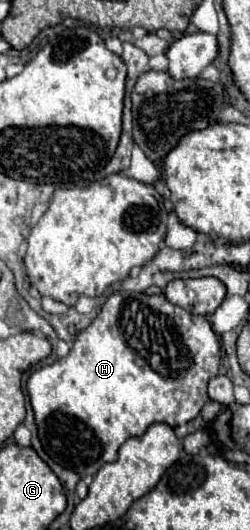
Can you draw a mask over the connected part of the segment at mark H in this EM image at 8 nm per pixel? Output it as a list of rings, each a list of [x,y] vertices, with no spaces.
[[[115,292],[115,294],[111,294],[105,300],[105,304],[101,306],[101,312],[97,314],[97,318],[85,330],[81,330],[77,334],[77,338],[73,340],[71,352],[65,358],[59,358],[55,364],[49,364],[49,366],[33,370],[31,376],[27,378],[27,392],[29,392],[29,400],[31,400],[31,406],[33,406],[33,412],[35,412],[37,432],[39,432],[39,440],[43,444],[43,450],[59,466],[77,472],[83,480],[91,480],[103,464],[117,460],[117,450],[121,448],[121,444],[127,438],[145,434],[145,430],[153,422],[165,422],[171,428],[175,428],[179,424],[185,424],[185,422],[193,420],[199,414],[199,410],[203,408],[203,404],[209,400],[209,396],[207,396],[207,382],[219,372],[219,364],[221,364],[219,338],[213,332],[213,328],[211,328],[211,324],[207,322],[205,316],[191,314],[185,308],[179,308],[179,306],[171,304],[163,294],[149,296],[145,292]]]

